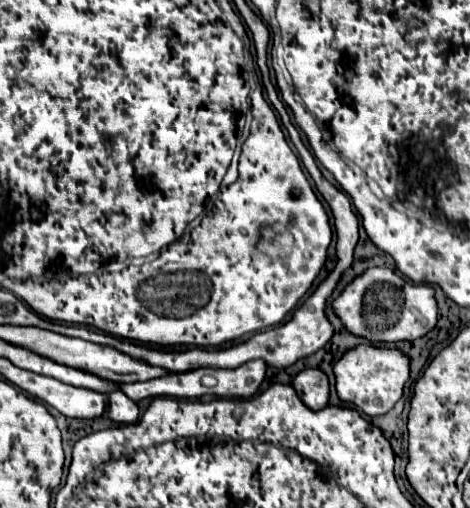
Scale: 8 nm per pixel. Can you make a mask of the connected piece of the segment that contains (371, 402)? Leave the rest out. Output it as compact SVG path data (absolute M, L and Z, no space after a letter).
M361 344L343 354L335 364L335 388L341 402L349 402L363 410L367 416L387 414L403 394L403 386L409 378L409 358L399 350L375 348L371 344Z

